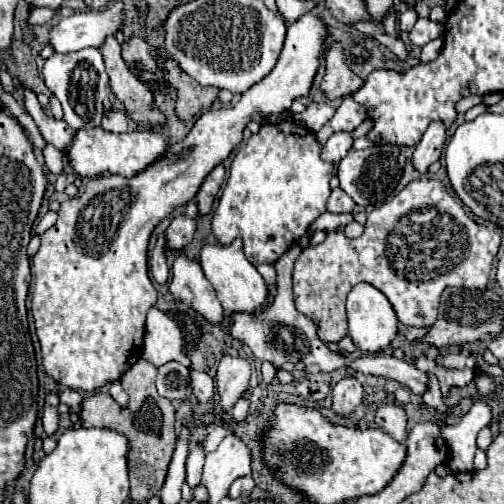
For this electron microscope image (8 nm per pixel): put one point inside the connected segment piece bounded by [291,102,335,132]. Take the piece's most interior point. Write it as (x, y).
(316, 115)

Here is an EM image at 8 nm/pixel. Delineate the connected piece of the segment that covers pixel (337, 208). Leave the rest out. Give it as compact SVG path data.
M341 188L331 192L331 196L327 200L327 210L329 212L333 212L333 214L347 214L347 212L353 212L353 208L355 208L355 202Z

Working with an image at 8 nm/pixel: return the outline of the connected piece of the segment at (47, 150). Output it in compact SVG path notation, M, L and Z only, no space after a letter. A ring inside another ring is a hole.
M45 144L43 148L43 158L45 158L45 166L53 172L53 174L59 174L65 166L65 156L51 144Z

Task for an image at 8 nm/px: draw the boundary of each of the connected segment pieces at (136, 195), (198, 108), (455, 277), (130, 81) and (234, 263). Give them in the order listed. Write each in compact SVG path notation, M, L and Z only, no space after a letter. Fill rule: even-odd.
M313 12L305 14L303 18L299 18L297 22L289 24L287 28L287 38L285 38L285 44L283 44L283 50L281 50L281 56L275 64L275 68L261 80L257 82L255 86L251 86L247 92L243 92L241 100L233 106L233 108L217 108L217 110L209 110L209 112L203 112L201 118L195 122L193 130L185 136L183 142L179 144L171 144L169 152L157 160L155 164L151 164L149 168L145 168L141 174L133 176L133 178L123 178L123 176L115 176L115 174L101 174L101 176L95 176L91 178L85 188L81 190L79 196L75 198L67 198L61 202L61 208L59 208L59 218L57 218L57 224L47 230L45 234L41 234L41 248L39 252L31 258L31 272L33 272L33 294L31 294L31 314L33 314L33 322L35 322L35 330L37 330L37 338L39 338L39 344L41 344L41 358L43 358L43 370L47 376L51 376L57 384L63 384L65 388L79 388L79 390L85 390L85 392L97 392L99 388L107 386L109 382L117 382L127 370L129 370L129 364L135 362L139 356L141 356L141 350L143 350L143 336L145 336L145 314L151 306L155 306L157 302L157 290L155 286L151 284L151 278L149 278L149 270L147 270L147 244L149 244L149 236L153 232L153 228L165 218L171 214L171 210L175 206L181 206L189 200L195 198L195 194L199 192L203 180L207 178L207 174L221 162L225 162L231 154L231 150L241 142L243 138L243 128L247 126L249 120L257 120L257 122L265 122L265 116L271 114L271 112L287 112L291 108L291 102L295 98L301 98L301 96L309 96L309 90L313 86L313 78L317 74L317 70L321 68L321 62L323 62L323 48L325 48L325 40L329 36L329 30L327 30L327 24Z
M173 60L165 62L165 82L177 92L175 98L175 114L179 120L189 122L203 110L209 110L215 104L217 88L199 86L191 76L183 74Z
M423 176L409 182L391 202L369 212L365 230L359 238L349 240L343 234L343 230L333 230L327 234L323 244L317 246L309 244L299 254L293 270L295 308L315 322L321 342L339 344L347 336L347 312L345 312L347 294L359 282L367 282L389 298L401 324L415 328L431 328L437 318L439 296L447 286L455 288L487 286L499 244L501 236L495 228L475 222L473 216L463 208L463 204L447 192L441 180Z
M107 38L107 42L99 46L99 52L103 54L109 86L113 94L123 102L125 110L131 112L131 118L145 126L161 124L165 120L163 114L157 108L153 108L153 96L149 88L143 82L139 82L139 78L131 74L129 68L125 66L117 40Z
M235 238L231 244L205 244L201 248L199 264L215 288L215 294L223 306L225 312L255 312L259 310L267 300L267 286L257 268L243 256L243 244L239 238Z

